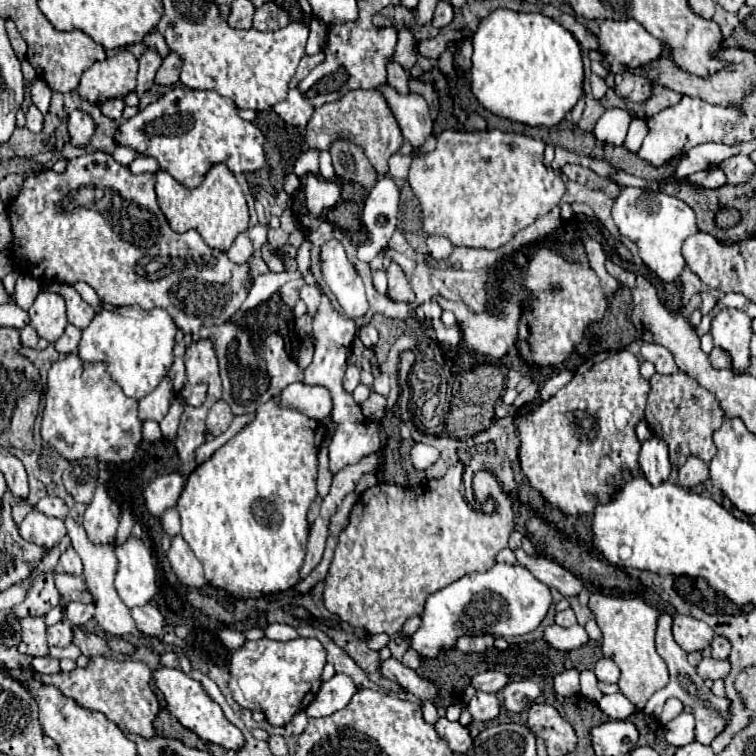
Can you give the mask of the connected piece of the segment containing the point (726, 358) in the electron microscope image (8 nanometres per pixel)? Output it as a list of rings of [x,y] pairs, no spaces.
[[[714,348],[710,352],[710,362],[714,368],[730,368],[732,366],[732,360],[730,360],[730,354],[720,350],[720,348]]]

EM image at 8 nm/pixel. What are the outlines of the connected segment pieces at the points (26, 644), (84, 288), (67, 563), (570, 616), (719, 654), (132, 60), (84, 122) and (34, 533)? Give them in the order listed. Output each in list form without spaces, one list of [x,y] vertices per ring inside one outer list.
[[[26,616],[20,622],[22,622],[22,640],[20,640],[18,650],[22,654],[30,654],[30,656],[46,656],[48,644],[46,644],[44,618]]]
[[[78,282],[78,284],[72,284],[72,286],[74,286],[74,288],[80,292],[80,296],[82,296],[82,298],[84,298],[88,304],[92,304],[92,306],[94,306],[98,312],[102,310],[102,308],[100,308],[100,298],[98,298],[98,294],[96,294],[96,292],[94,292],[94,290],[92,290],[88,284]]]
[[[68,548],[62,556],[60,556],[60,562],[58,562],[58,568],[66,574],[76,574],[76,576],[82,576],[82,560],[80,556],[76,554],[74,548]]]
[[[566,608],[566,610],[558,612],[558,614],[556,614],[556,624],[558,624],[558,626],[564,626],[564,628],[568,628],[568,626],[574,626],[574,624],[576,624],[574,610],[572,610],[572,608]]]
[[[714,636],[710,648],[712,648],[712,658],[716,658],[716,660],[726,660],[730,654],[730,642],[722,636]]]
[[[126,48],[86,68],[78,86],[80,98],[94,102],[134,92],[138,60]]]
[[[72,110],[68,114],[68,134],[70,134],[72,144],[86,146],[94,134],[94,128],[96,128],[96,124],[88,112]]]
[[[32,510],[20,524],[20,534],[24,540],[50,550],[66,536],[66,528],[64,528],[62,520],[48,518],[42,512]]]

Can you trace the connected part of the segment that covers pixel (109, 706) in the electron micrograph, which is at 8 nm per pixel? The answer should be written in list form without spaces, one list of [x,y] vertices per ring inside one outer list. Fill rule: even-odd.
[[[94,656],[90,658],[90,664],[86,668],[74,668],[72,672],[60,672],[54,676],[42,676],[36,674],[46,684],[54,684],[62,690],[64,696],[74,698],[80,706],[88,710],[104,712],[110,722],[114,722],[122,732],[138,734],[142,738],[154,738],[154,718],[158,716],[160,704],[156,700],[156,694],[150,690],[150,678],[152,670],[144,662],[136,660],[110,660],[106,656]]]

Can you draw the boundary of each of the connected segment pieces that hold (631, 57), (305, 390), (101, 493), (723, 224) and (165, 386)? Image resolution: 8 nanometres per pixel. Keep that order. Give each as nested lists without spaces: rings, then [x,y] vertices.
[[[632,18],[604,20],[600,24],[600,48],[614,72],[644,66],[656,60],[666,44],[654,38],[642,24]]]
[[[296,382],[282,390],[282,406],[290,406],[316,420],[324,420],[332,412],[332,396],[324,386]]]
[[[98,486],[84,514],[84,530],[90,542],[96,546],[112,544],[118,528],[118,516],[120,516],[118,504],[108,496],[104,486]]]
[[[723,208],[716,214],[716,226],[718,228],[732,228],[740,222],[740,214],[735,209]]]
[[[164,378],[158,386],[158,390],[154,390],[152,394],[148,394],[146,398],[142,398],[138,402],[138,416],[142,420],[162,420],[168,414],[170,408],[170,400],[172,400],[172,386],[170,386],[170,378]]]

